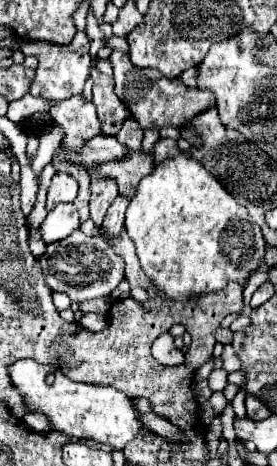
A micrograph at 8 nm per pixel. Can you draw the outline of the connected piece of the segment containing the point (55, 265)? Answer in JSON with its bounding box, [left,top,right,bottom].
[38,229,124,303]

